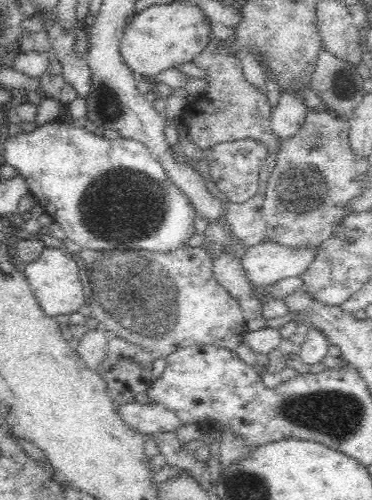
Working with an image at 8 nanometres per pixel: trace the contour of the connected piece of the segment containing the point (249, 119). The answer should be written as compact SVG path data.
M211 41L209 49L203 55L197 55L193 59L193 63L197 67L201 67L203 71L207 71L207 79L209 79L209 89L205 91L205 97L209 103L213 103L213 107L209 109L209 113L197 111L195 105L199 105L199 97L191 103L187 103L187 107L181 113L181 119L187 123L189 135L191 139L195 139L197 147L201 149L201 153L207 153L209 149L213 149L215 145L221 143L229 143L229 141L257 141L265 147L265 157L261 161L259 167L259 189L253 197L249 197L243 203L235 203L229 201L227 195L217 187L217 183L211 177L211 169L209 169L209 161L203 155L199 161L193 163L193 167L197 169L197 173L203 177L205 187L211 191L211 195L217 197L217 201L223 207L223 219L227 221L227 233L231 237L233 243L241 245L243 249L261 245L267 237L267 221L263 219L263 195L271 177L271 171L275 171L277 165L277 153L279 153L279 143L275 141L275 137L271 135L271 117L273 117L273 109L267 105L267 93L259 91L257 87L253 87L251 83L247 83L247 79L243 77L241 71L241 63L239 59L235 59L233 55L217 55L215 45L219 45L221 41Z

